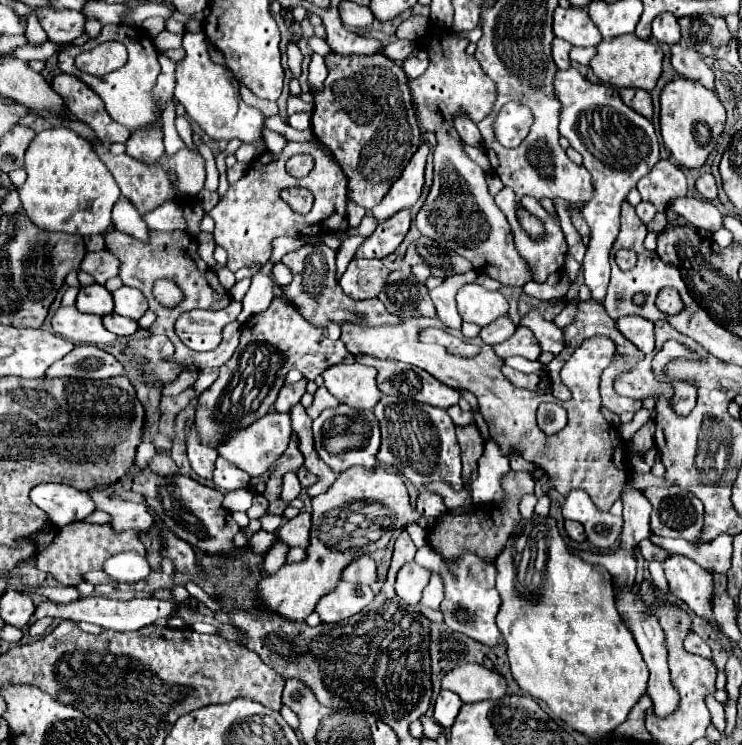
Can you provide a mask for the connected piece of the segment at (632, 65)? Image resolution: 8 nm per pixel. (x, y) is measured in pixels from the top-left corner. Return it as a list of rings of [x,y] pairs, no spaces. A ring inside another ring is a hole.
[[[627,34],[599,42],[597,54],[593,56],[589,66],[595,72],[595,76],[605,84],[611,84],[615,88],[643,88],[651,92],[661,76],[661,62],[663,62],[663,52],[659,44],[641,40],[635,34]]]

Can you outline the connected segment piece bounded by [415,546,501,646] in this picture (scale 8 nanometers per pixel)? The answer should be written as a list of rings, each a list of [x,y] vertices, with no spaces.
[[[423,546],[415,554],[415,562],[421,566],[427,566],[431,572],[441,576],[443,586],[445,586],[445,598],[441,602],[441,612],[445,616],[445,624],[461,634],[471,636],[473,640],[495,646],[499,642],[499,628],[495,624],[495,616],[501,604],[499,592],[495,588],[495,578],[497,578],[497,568],[493,562],[483,562],[483,558],[467,552],[459,554],[455,560],[443,558],[437,550],[431,546]]]

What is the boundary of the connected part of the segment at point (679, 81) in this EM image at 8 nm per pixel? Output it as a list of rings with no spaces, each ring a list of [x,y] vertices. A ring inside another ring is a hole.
[[[677,76],[661,92],[661,136],[665,148],[683,168],[701,168],[725,128],[725,108],[705,86]]]

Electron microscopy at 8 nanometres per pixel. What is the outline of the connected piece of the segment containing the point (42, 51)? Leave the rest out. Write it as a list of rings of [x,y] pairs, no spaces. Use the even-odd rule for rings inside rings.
[[[47,39],[43,44],[41,44],[41,46],[34,47],[26,45],[23,47],[19,47],[14,51],[11,51],[10,56],[26,61],[31,60],[46,61],[50,56],[52,56],[56,52],[57,49],[58,46]]]

